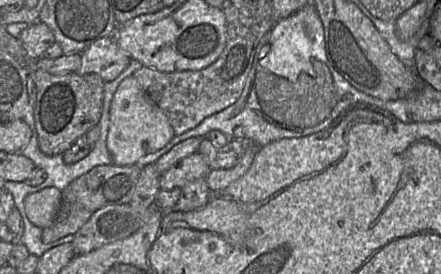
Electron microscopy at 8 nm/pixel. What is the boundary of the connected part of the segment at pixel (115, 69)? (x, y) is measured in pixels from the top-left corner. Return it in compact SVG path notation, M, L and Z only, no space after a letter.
M113 36L94 41L81 53L80 75L94 73L104 82L114 80L131 62L131 57L120 48Z

